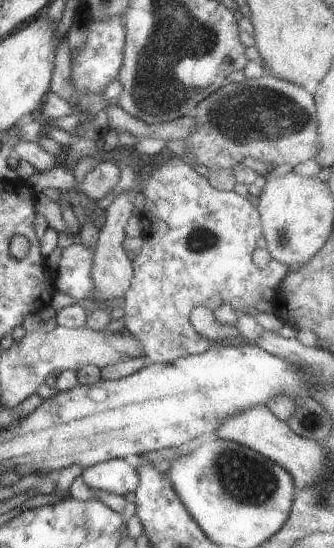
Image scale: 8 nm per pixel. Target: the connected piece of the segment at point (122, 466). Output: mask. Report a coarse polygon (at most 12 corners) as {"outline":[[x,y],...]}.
{"outline":[[124,458],[98,462],[78,478],[92,490],[120,497],[137,486]]}

